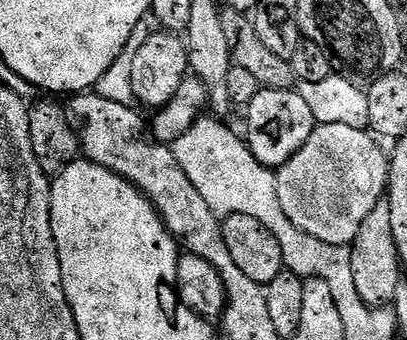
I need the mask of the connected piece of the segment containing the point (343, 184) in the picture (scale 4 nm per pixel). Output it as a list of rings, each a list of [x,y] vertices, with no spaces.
[[[346,124],[316,125],[314,132],[305,140],[301,147],[284,166],[278,167],[277,200],[281,200],[281,208],[285,208],[285,216],[301,228],[309,236],[317,240],[325,240],[325,244],[350,246],[357,232],[361,232],[361,224],[369,212],[381,201],[387,193],[387,171],[389,158],[378,146],[380,143],[367,130],[349,128]]]

